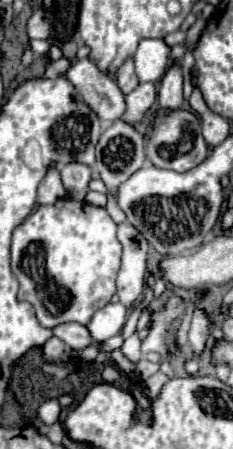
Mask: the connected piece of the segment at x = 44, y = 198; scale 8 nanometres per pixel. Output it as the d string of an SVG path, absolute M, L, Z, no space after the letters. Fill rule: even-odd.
M51 168L47 172L47 176L43 178L43 182L39 184L37 204L39 206L49 206L49 204L55 204L61 198L65 198L65 188L61 184L61 178L59 178L57 168Z

